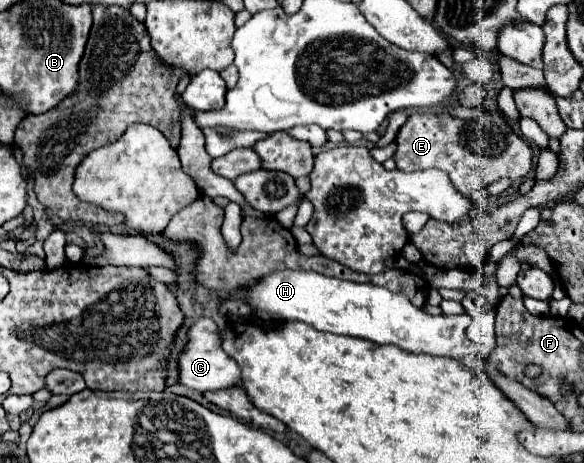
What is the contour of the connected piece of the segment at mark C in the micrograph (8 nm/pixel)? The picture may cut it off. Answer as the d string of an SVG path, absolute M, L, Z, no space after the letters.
M200 317L188 329L188 343L178 355L178 383L190 389L196 389L200 393L224 389L230 385L240 385L240 367L236 365L234 359L230 359L224 353L222 341L220 341L220 329L214 319Z

